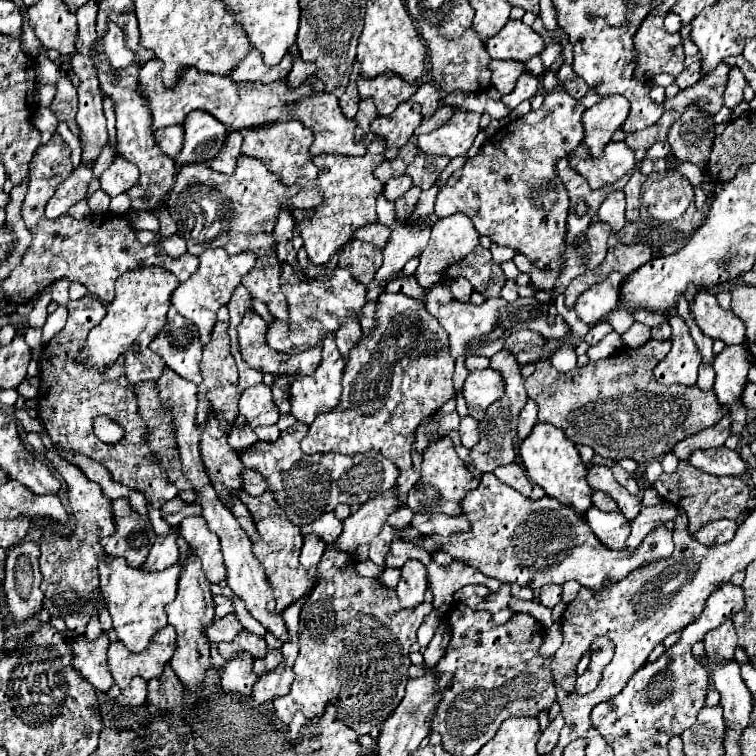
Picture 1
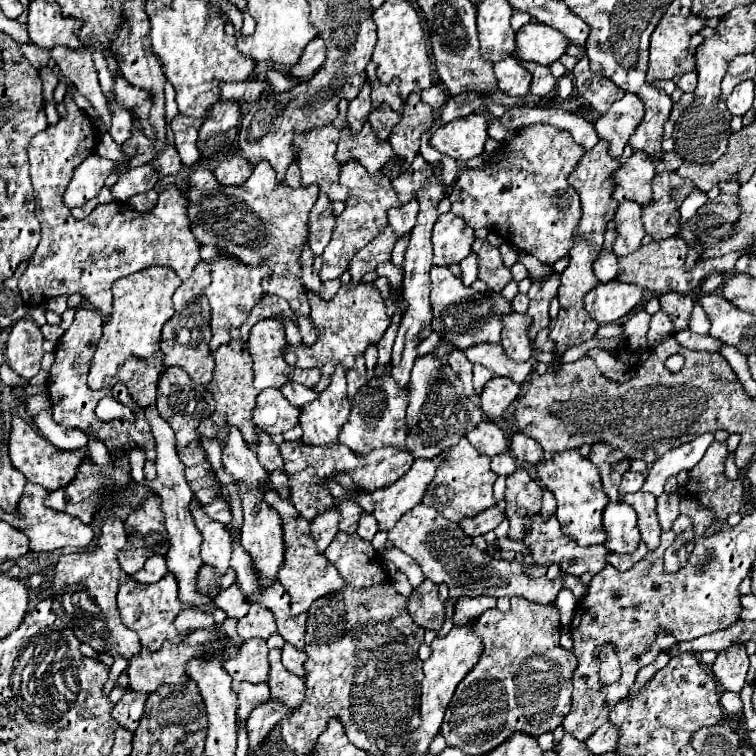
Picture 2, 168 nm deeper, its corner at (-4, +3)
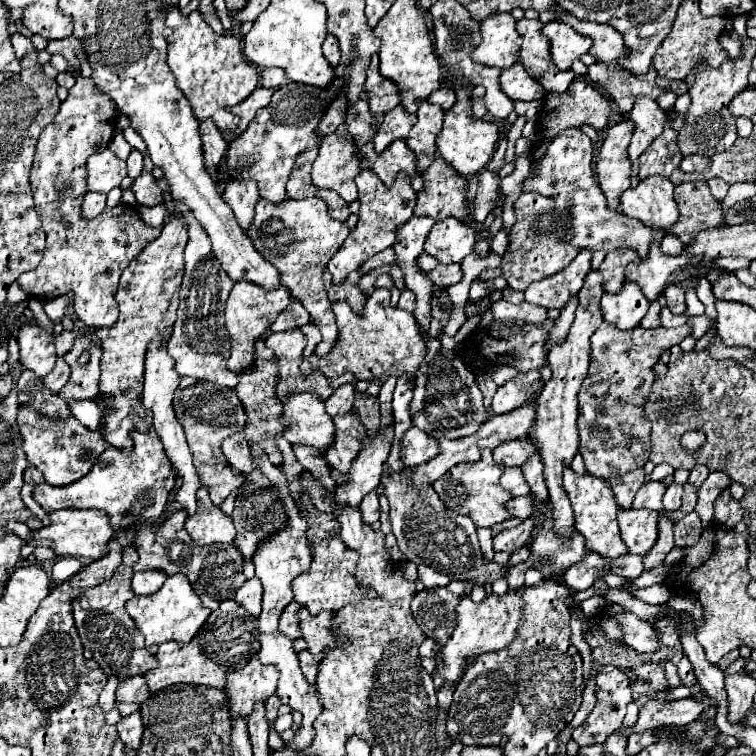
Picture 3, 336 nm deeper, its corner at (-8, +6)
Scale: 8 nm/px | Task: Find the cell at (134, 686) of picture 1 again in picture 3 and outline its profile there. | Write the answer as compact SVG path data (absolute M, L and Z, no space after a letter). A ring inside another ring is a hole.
M134 712L126 718L122 718L118 724L118 736L120 740L124 742L126 748L130 750L138 750L140 748L140 742L142 742L142 732L144 732L144 726L142 726L142 720L140 720L140 712Z

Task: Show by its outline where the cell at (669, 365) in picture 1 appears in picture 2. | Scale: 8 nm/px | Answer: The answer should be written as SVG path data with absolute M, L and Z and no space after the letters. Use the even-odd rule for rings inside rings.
M674 291L662 293L660 305L662 305L662 311L668 313L668 317L672 319L674 331L686 331L688 329L692 307L694 307L694 301L692 301L690 295L674 293Z

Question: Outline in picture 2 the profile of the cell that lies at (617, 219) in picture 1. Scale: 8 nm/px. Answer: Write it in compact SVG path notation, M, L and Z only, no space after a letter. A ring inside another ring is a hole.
M626 201L624 205L618 207L612 221L616 223L616 231L618 231L614 253L622 257L640 249L640 241L644 237L644 227L640 221L640 205L636 205L634 201Z

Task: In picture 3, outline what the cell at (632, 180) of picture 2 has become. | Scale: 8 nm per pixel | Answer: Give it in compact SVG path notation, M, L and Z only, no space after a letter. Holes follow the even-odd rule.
M662 176L642 180L636 188L626 190L620 200L626 216L636 218L652 228L670 230L680 216L674 202L674 184Z

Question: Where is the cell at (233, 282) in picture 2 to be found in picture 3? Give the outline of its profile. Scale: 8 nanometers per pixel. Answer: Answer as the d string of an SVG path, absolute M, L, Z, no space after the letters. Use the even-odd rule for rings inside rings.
M236 282L228 302L226 302L226 330L230 334L232 342L232 356L228 360L228 370L240 374L244 370L252 370L254 362L254 342L256 338L264 338L264 334L270 330L274 324L276 316L286 310L290 304L290 292L286 288L278 288L276 292L268 292L252 282Z

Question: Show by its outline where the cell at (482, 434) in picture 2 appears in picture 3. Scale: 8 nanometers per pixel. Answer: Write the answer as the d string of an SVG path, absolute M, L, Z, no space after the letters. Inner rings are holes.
M528 438L524 440L512 440L512 442L506 442L504 446L498 446L494 452L494 460L500 462L502 466L524 466L524 462L532 456L532 454L538 454L536 450L536 444Z

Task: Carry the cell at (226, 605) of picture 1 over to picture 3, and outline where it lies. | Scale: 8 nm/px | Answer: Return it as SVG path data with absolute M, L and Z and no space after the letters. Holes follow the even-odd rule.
M252 578L252 580L246 580L244 586L236 592L234 600L246 608L252 616L258 616L260 614L260 606L262 606L262 586L260 586L260 580L258 578Z

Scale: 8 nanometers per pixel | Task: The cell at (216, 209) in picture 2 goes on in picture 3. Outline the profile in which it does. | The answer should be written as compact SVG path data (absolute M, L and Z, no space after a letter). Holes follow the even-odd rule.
M288 198L280 204L258 200L256 216L248 230L248 238L252 240L254 248L282 272L282 284L290 290L292 298L296 298L308 310L314 324L320 328L322 342L316 346L316 356L328 354L338 338L338 326L332 314L332 302L328 300L328 292L322 282L322 274L326 272L332 254L336 254L348 234L350 228L346 222L332 218L322 198Z

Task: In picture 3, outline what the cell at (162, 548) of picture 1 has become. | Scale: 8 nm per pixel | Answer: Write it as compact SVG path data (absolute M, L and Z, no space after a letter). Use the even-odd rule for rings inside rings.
M148 570L148 572L138 572L134 574L132 578L132 590L136 596L148 596L148 594L154 594L162 588L164 580L168 576L160 570Z

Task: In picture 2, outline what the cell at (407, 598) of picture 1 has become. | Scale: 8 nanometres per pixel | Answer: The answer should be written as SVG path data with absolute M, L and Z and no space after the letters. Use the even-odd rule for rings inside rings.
M428 579L420 583L408 597L408 611L418 627L438 631L444 621L444 603L438 599L438 585Z

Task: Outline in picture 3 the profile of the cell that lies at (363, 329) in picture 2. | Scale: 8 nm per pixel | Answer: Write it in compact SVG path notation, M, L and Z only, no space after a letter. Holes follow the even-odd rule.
M378 288L372 292L362 316L354 314L346 302L334 302L332 308L340 330L338 342L326 358L310 356L308 360L304 360L304 368L308 368L308 372L320 370L326 378L338 378L350 372L356 380L368 380L378 384L384 384L390 376L406 376L410 384L414 382L416 370L424 360L424 340L420 336L414 314L400 308L390 308L388 288Z

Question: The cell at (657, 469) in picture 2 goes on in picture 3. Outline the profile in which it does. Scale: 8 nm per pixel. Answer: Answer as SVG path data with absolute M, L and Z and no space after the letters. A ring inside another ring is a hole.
M646 482L638 490L632 508L648 508L648 510L660 512L662 510L662 496L664 496L664 492L666 492L666 486L662 482Z

